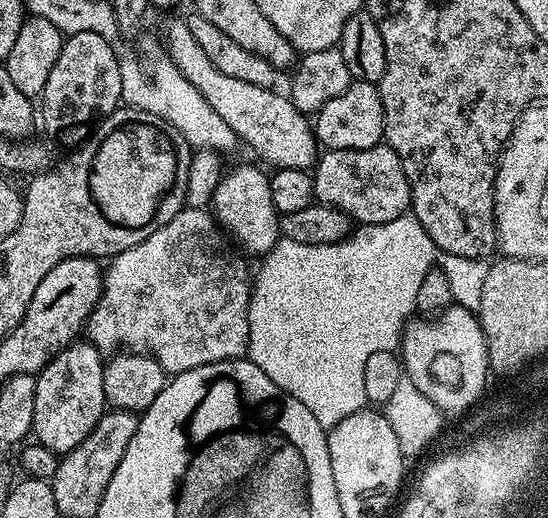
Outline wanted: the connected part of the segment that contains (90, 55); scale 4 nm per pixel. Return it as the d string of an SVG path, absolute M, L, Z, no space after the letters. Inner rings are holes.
M81 31L81 35L73 35L64 40L61 55L57 55L57 64L45 82L45 91L41 94L41 125L51 133L59 133L62 129L71 129L74 125L83 125L86 121L94 122L108 113L120 108L123 101L123 65L115 54L116 46L93 31Z

